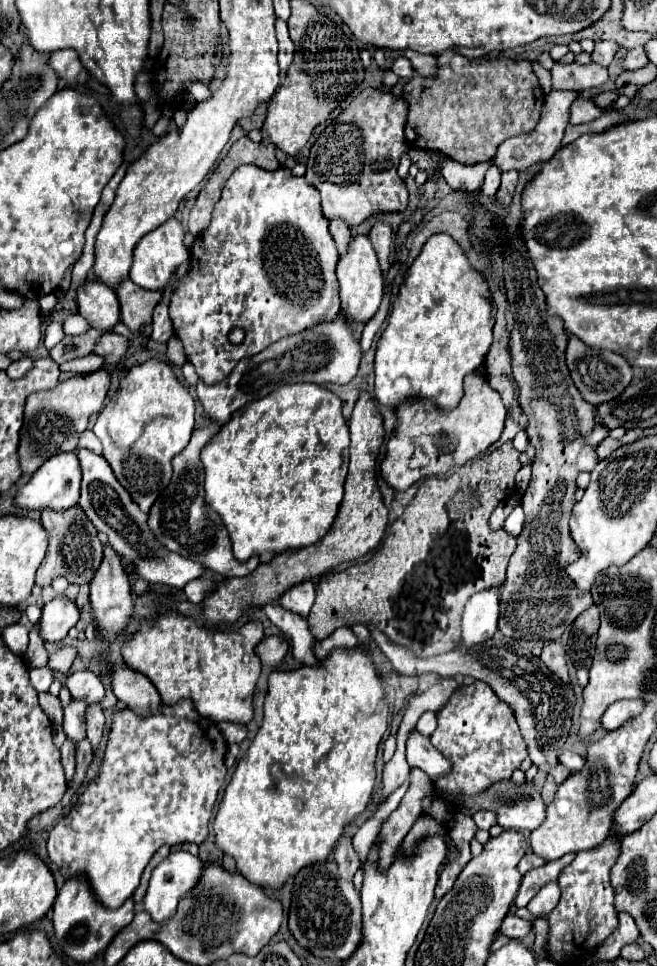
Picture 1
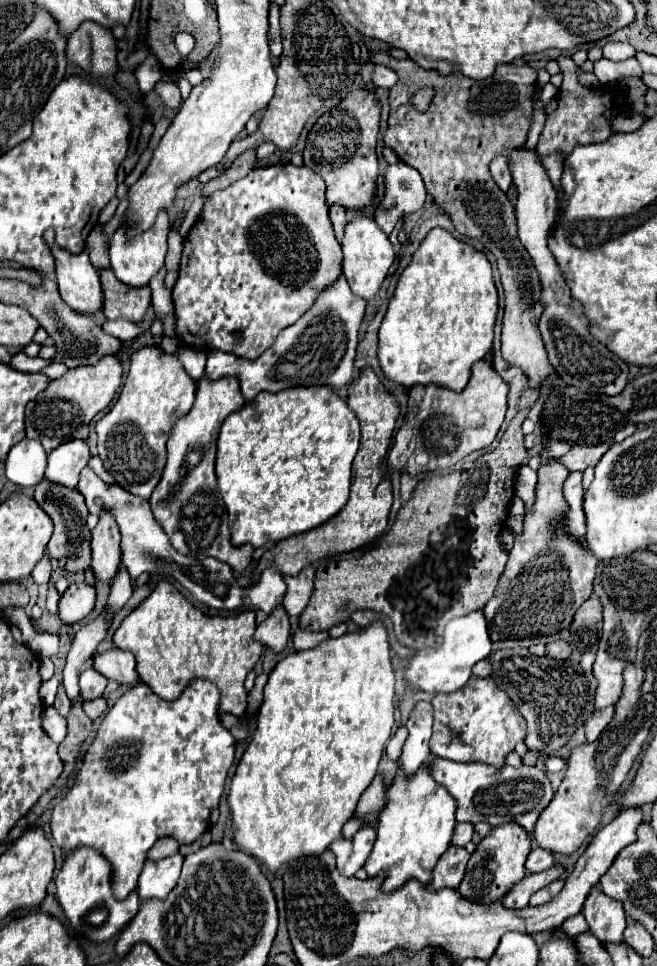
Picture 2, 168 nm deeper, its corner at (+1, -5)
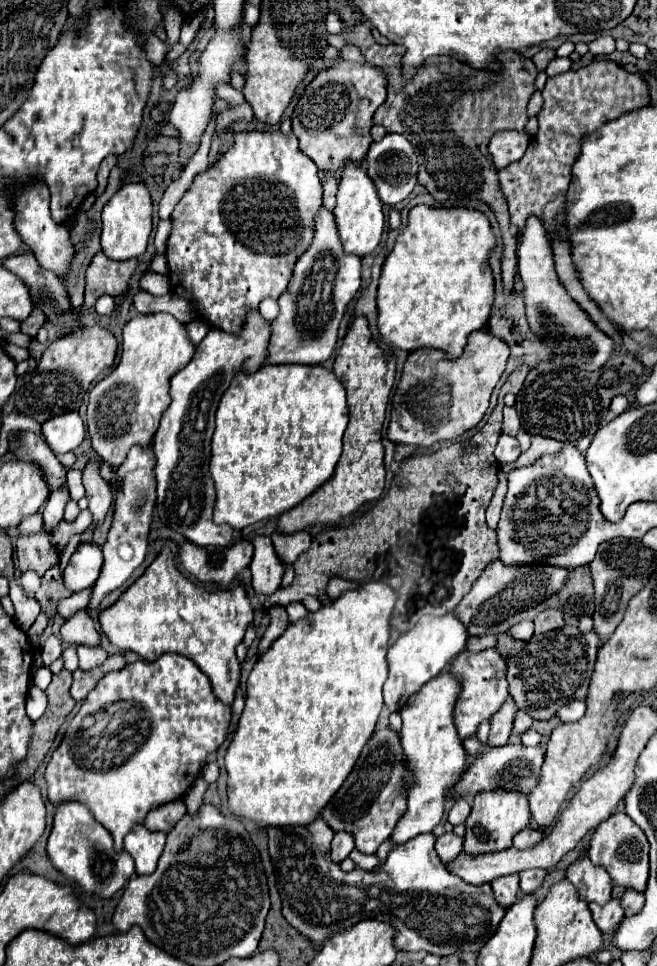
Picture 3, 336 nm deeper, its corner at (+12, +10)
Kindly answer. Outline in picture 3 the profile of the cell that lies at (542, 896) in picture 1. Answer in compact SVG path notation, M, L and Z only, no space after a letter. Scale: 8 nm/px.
M534 868L534 870L520 872L520 890L522 890L522 894L532 894L534 890L538 890L542 886L544 878L546 878L544 868Z

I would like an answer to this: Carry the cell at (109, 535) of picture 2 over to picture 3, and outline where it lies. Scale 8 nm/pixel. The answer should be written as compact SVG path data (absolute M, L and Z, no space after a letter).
M88 462L82 472L82 482L86 488L88 498L88 510L92 512L94 524L102 524L110 506L112 506L112 490L106 484L106 480L98 474L98 464Z

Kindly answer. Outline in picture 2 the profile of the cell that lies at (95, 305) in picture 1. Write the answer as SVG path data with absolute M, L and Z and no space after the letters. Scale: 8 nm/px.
M47 229L43 235L45 243L51 247L55 259L55 275L57 287L63 301L85 315L93 315L103 307L103 291L99 283L99 273L91 265L87 253L73 255L69 251L61 251L55 245L55 231Z

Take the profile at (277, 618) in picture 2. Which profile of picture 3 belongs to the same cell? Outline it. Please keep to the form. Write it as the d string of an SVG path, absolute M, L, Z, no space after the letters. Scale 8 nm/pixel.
M256 536L252 540L254 558L250 564L252 570L252 588L258 596L270 596L280 588L284 566L278 560L270 536Z

